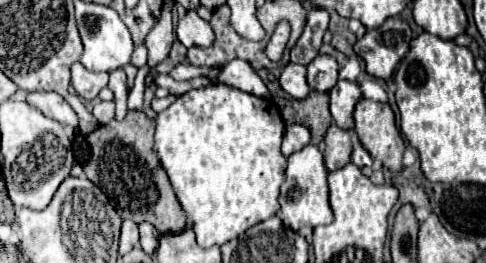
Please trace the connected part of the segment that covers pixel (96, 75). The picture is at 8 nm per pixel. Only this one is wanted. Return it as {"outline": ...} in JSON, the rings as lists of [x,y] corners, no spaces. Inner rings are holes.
{"outline":[[[80,62],[72,66],[72,86],[76,88],[78,96],[92,100],[106,84],[108,84],[108,72],[90,72]]]}

